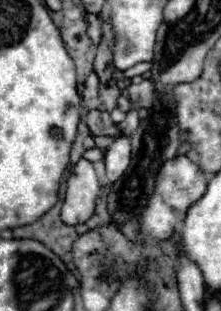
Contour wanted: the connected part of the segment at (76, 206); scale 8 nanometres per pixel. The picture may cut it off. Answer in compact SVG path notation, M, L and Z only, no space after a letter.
M81 159L71 169L71 177L67 179L67 193L61 209L61 221L65 225L85 223L95 211L95 199L99 197L99 191L101 187L93 163Z

